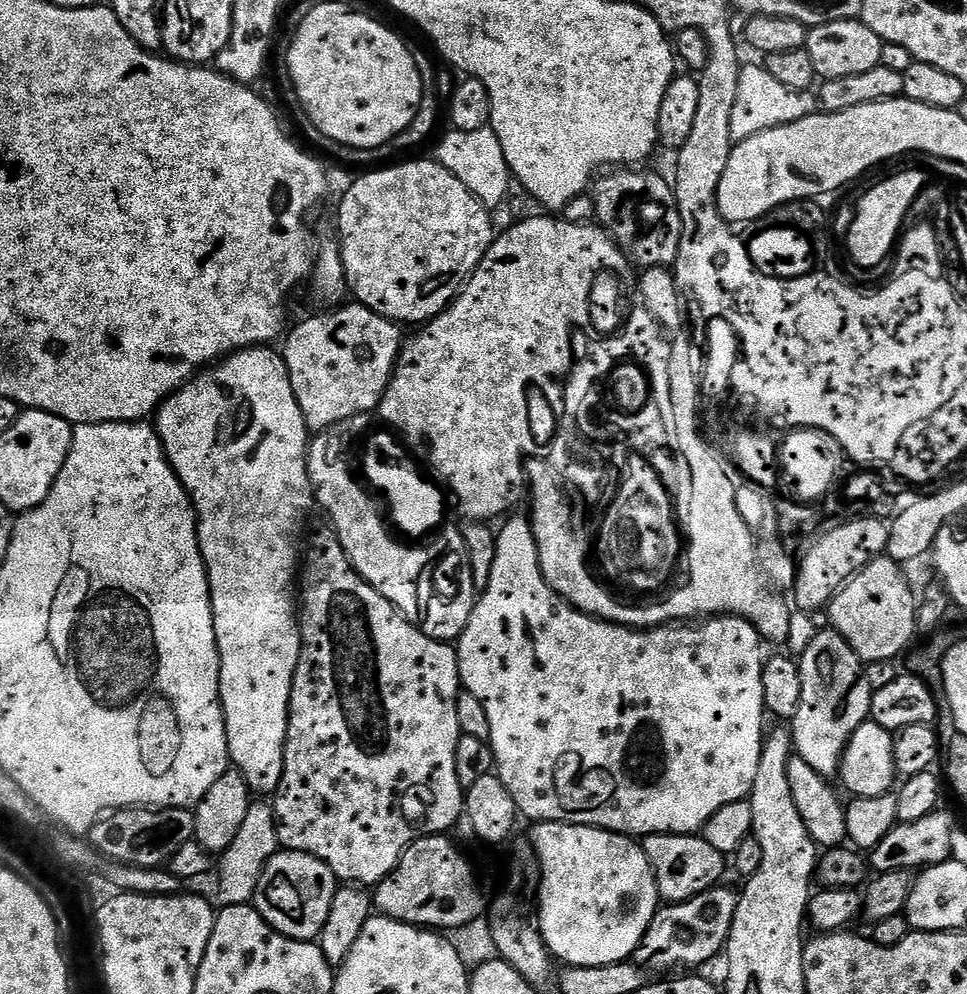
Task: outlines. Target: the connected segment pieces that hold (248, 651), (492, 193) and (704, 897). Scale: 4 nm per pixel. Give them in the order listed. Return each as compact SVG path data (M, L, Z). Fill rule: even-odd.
M257 346L255 348L240 348L236 352L230 352L227 356L215 361L211 366L205 366L177 392L172 393L163 404L160 405L154 416L154 427L160 436L160 441L164 447L166 458L174 470L174 474L182 482L182 486L188 492L188 497L192 499L192 508L196 511L196 529L200 539L200 553L204 559L204 565L208 571L208 589L212 595L212 613L214 614L214 634L216 635L216 645L220 655L220 705L224 707L224 725L228 735L228 755L235 771L241 772L244 781L253 793L268 792L275 793L276 787L282 782L282 770L284 769L284 747L286 746L286 734L288 733L288 707L290 706L290 694L292 693L292 675L296 672L298 658L300 657L300 621L298 619L298 569L302 564L302 544L300 548L300 535L304 532L304 523L308 520L308 511L314 508L314 485L308 477L308 445L310 443L310 429L302 418L302 410L298 406L298 398L294 398L294 386L290 386L290 374L284 361L283 355L279 351L275 352L272 346Z
M491 126L482 130L448 130L436 144L434 159L450 170L450 174L454 174L454 178L458 178L458 182L489 210L495 210L507 198L508 187L513 187L514 177L508 168L506 154L502 154L502 142L498 142L498 134L494 134Z
M717 886L708 889L707 892L698 894L689 900L683 900L681 904L665 903L657 911L656 917L650 922L646 934L642 938L640 947L634 953L635 963L643 966L645 969L652 968L680 968L685 964L685 969L692 970L695 964L704 964L707 960L712 960L716 955L725 951L730 926L734 922L734 910L736 909L737 893L731 892L725 886Z

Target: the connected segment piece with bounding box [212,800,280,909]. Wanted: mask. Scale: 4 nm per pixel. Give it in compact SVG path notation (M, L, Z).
M254 800L247 808L245 821L242 822L237 837L227 850L221 853L218 862L220 880L216 886L216 896L212 898L213 905L217 909L251 903L255 899L258 878L265 863L280 848L276 826L275 809L271 803Z

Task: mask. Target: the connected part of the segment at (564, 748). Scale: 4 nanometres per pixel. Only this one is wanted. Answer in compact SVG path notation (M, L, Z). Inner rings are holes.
M509 515L496 532L494 570L490 570L490 582L479 593L470 622L466 622L466 630L455 650L463 691L474 694L486 709L486 718L490 718L488 743L492 746L494 772L506 790L510 790L517 813L521 817L529 816L532 822L553 820L559 824L585 824L633 838L687 836L699 833L722 806L748 800L754 786L754 774L758 774L761 743L766 736L766 709L761 684L766 652L760 649L762 637L759 630L740 616L714 616L691 626L661 626L647 630L626 628L623 624L588 616L562 599L546 582L538 560L532 521L527 515L516 515Z

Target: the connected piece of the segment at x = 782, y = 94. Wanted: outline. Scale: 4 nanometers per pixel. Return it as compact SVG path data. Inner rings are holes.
M745 63L740 70L737 97L730 113L730 134L733 141L739 142L771 128L798 122L813 115L817 108L817 97L811 91L790 90L790 86L782 86L782 82L777 82L759 63Z

